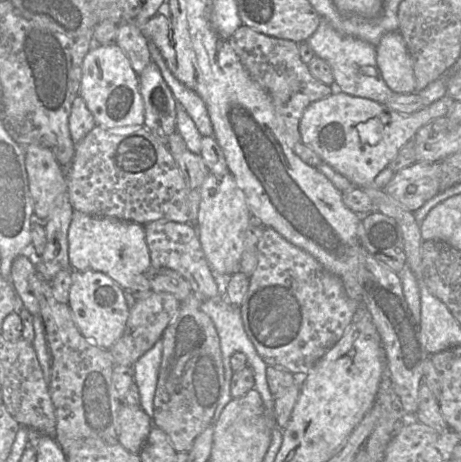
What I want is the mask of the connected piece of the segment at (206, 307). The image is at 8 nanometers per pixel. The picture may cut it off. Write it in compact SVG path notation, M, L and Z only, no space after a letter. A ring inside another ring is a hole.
M216 298L216 299L203 300L200 308L204 313L206 313L209 316L209 318L212 320L215 326L215 329L217 331L219 341L220 341L222 362L223 362L223 368L224 368L224 383L222 386L222 393L219 398L219 402L216 407L214 416L212 418L211 425L214 427L223 409L232 399L231 378L233 375L233 371L231 368L230 359L235 352L241 352L245 354L247 358L248 366L251 367L254 374L254 380L255 380L254 388L260 394L264 407L267 409L267 411L272 412L273 406L274 406L274 397L271 391L269 390L267 378L266 378L266 368L268 365L259 356L253 343L248 338L243 327L243 322L240 316L239 307L236 307L232 305L231 303L229 303L226 298Z

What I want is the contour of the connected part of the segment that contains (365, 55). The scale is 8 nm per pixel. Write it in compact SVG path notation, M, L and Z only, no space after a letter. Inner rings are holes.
M325 19L320 20L316 32L306 42L315 56L325 60L331 67L334 81L342 92L385 104L394 93L385 83L377 67L376 47L361 39L336 31Z

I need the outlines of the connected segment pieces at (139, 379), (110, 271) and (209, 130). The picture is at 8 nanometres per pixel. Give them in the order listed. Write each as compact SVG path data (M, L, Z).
M159 340L133 365L134 384L139 390L140 407L151 420L153 417L153 398L157 386L162 350L162 341Z
M74 210L68 230L68 255L73 270L104 273L123 290L129 290L134 278L151 266L144 225L112 217L90 216Z
M149 42L151 61L159 67L163 79L171 89L177 102L183 106L202 136L213 137L213 128L207 108L201 97L178 81L168 69L159 49Z

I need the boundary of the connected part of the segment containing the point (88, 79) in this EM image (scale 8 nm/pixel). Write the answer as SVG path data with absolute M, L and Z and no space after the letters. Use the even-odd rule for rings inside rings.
M116 43L99 45L87 52L82 63L79 96L85 101L96 125L107 129L144 126L139 75L131 67L125 52Z

